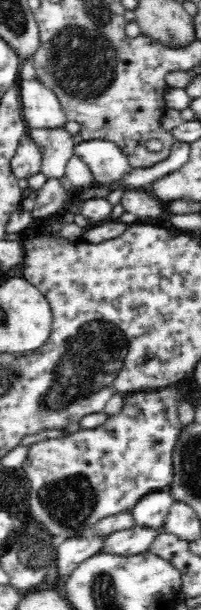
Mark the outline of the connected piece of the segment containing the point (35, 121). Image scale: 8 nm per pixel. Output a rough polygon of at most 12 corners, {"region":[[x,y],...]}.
{"region":[[19,79],[23,117],[29,129],[67,123],[51,88]]}

